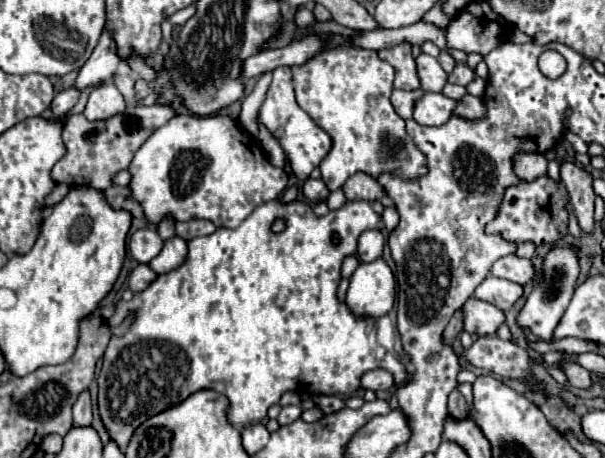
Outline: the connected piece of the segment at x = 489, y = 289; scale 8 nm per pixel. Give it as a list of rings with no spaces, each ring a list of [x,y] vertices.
[[[489,275],[475,289],[473,297],[481,299],[481,301],[487,301],[487,303],[493,303],[501,311],[509,311],[515,305],[515,301],[523,297],[523,287],[519,283],[513,283],[513,281]]]

